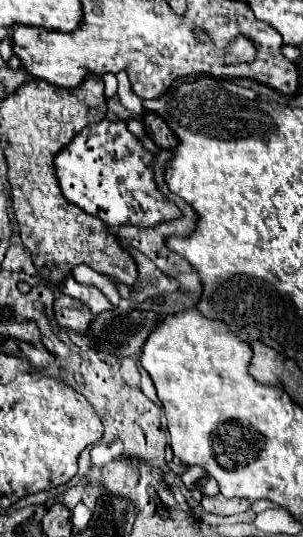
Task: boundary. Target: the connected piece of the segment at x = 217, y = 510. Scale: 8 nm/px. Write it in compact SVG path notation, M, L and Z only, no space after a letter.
M221 493L215 497L203 497L201 499L201 507L207 513L213 515L235 515L235 513L243 513L249 509L249 501L247 499L227 499Z

